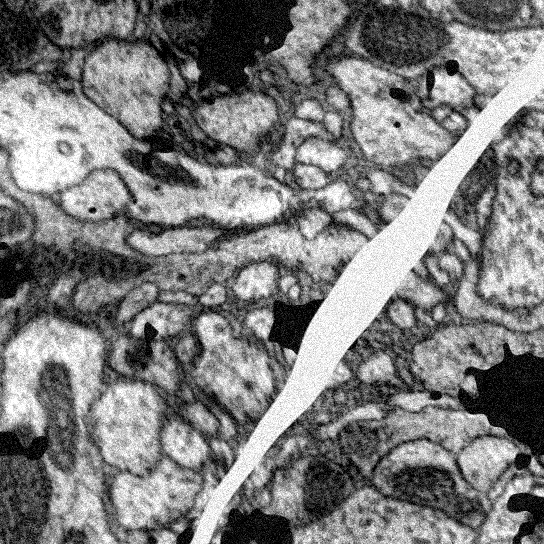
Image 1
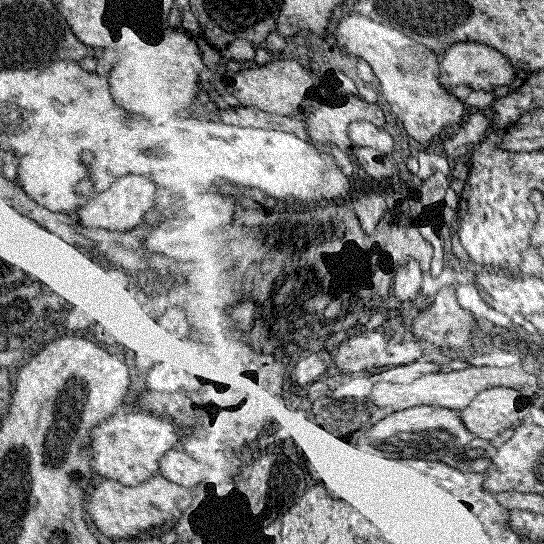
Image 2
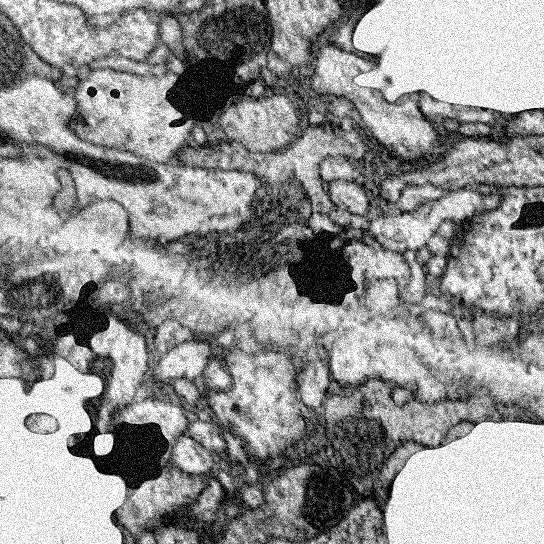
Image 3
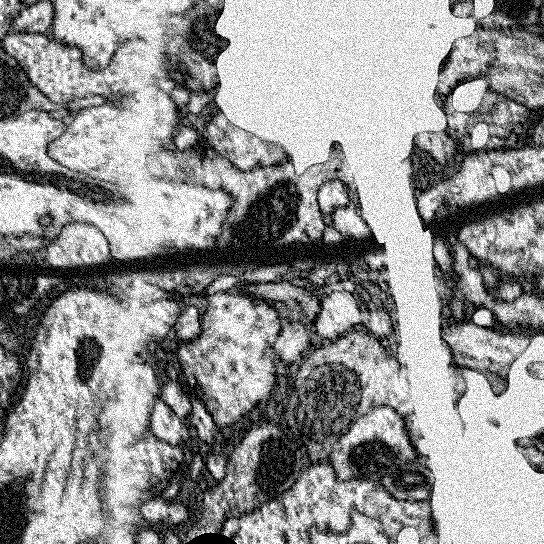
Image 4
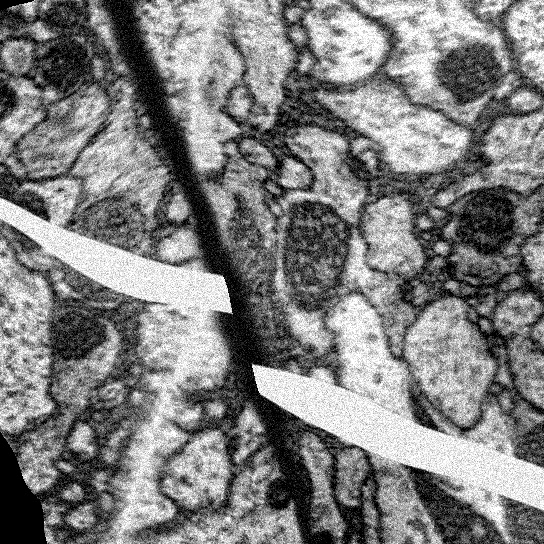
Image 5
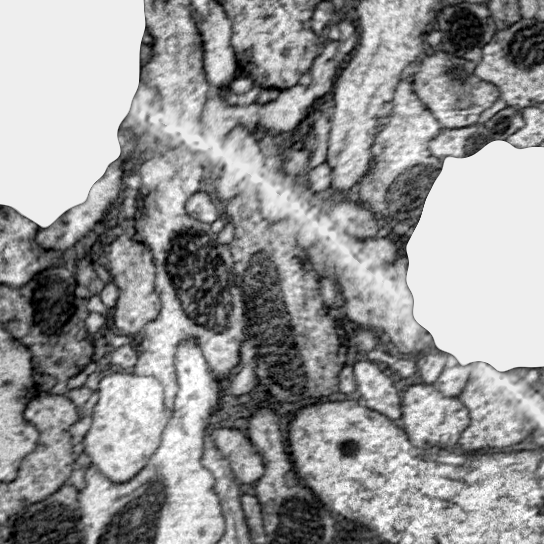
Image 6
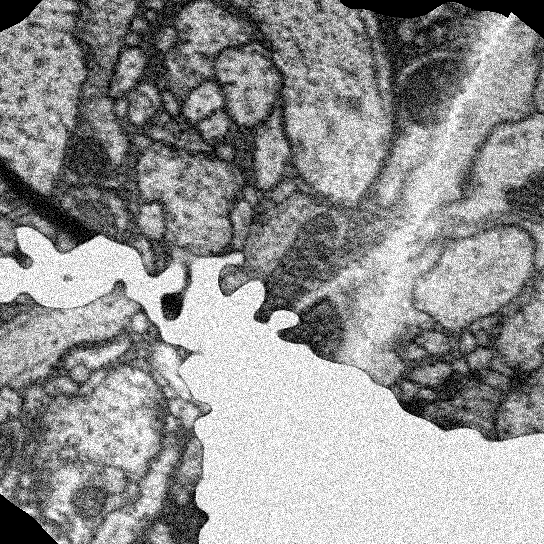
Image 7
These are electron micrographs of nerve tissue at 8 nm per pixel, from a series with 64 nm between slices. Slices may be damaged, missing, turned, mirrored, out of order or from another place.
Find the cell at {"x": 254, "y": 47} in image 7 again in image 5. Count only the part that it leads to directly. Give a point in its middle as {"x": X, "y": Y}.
{"x": 201, "y": 475}

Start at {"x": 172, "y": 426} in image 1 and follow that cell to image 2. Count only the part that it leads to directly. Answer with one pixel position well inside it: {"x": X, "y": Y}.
{"x": 180, "y": 469}

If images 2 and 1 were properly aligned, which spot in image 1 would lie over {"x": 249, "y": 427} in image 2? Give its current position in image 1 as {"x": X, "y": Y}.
{"x": 254, "y": 410}

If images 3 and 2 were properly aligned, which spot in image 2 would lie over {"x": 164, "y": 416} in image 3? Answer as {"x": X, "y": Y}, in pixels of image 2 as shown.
{"x": 151, "y": 431}

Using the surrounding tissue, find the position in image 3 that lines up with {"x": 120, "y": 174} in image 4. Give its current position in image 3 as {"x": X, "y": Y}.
{"x": 135, "y": 147}

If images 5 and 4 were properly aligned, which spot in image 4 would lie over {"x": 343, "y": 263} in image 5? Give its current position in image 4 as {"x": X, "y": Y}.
{"x": 250, "y": 198}

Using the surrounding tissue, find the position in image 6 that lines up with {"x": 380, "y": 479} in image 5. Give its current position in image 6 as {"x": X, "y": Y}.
{"x": 201, "y": 460}

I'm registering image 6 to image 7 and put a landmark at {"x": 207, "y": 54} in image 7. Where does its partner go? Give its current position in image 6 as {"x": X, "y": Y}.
{"x": 481, "y": 408}

